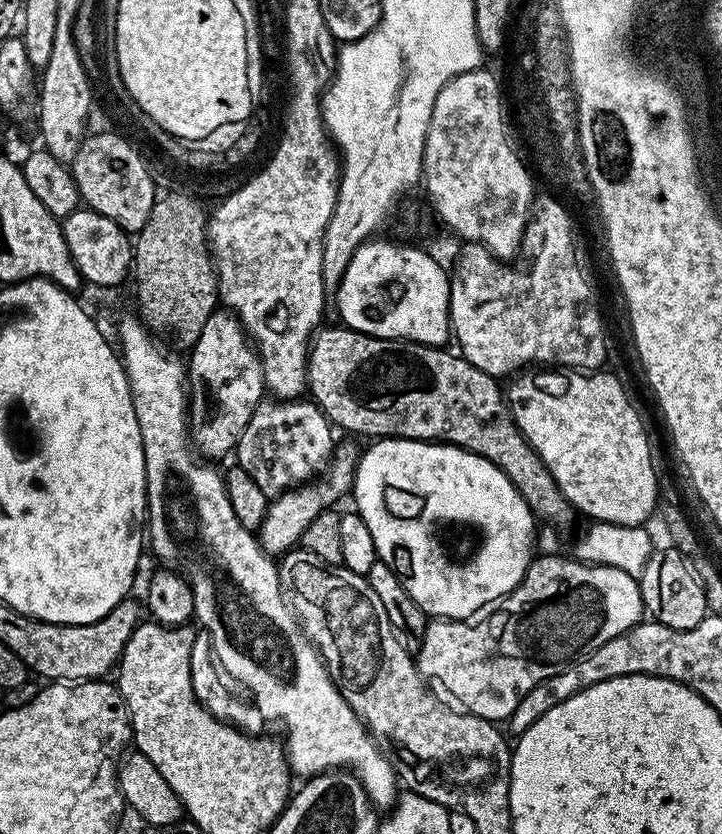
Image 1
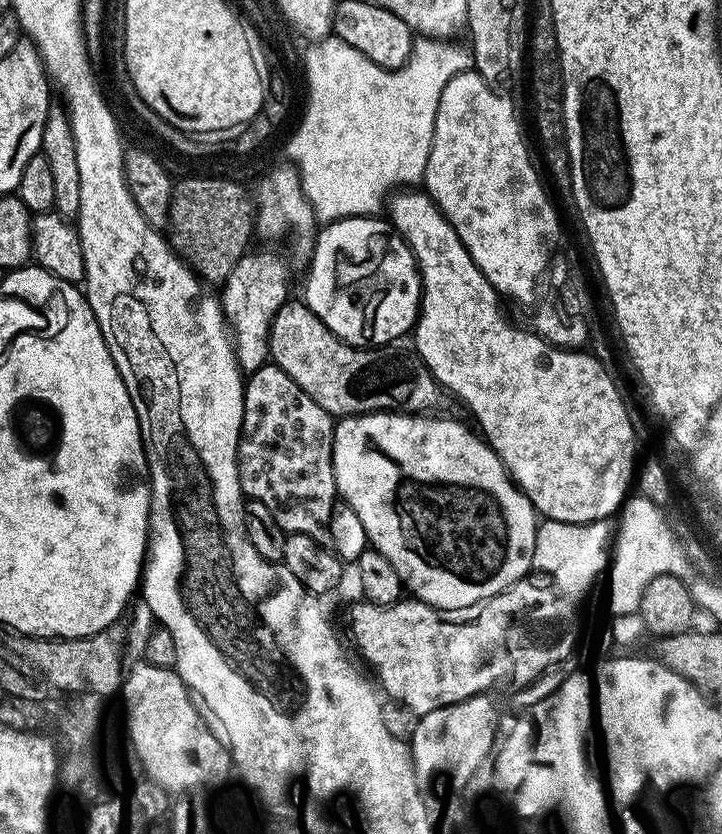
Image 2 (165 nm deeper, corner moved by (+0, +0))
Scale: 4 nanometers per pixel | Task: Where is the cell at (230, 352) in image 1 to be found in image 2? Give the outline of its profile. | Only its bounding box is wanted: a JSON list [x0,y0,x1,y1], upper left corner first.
[218,250,290,374]

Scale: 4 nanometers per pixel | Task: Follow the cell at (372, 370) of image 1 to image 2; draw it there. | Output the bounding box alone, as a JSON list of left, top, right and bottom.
[268,298,439,418]

